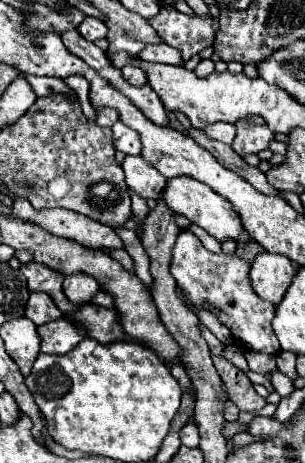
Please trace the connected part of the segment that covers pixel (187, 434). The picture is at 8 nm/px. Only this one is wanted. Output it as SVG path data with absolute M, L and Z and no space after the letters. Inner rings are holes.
M188 421L188 423L180 429L180 441L182 441L182 445L198 447L198 439L200 439L200 435L198 435L196 423L190 423L190 421Z

